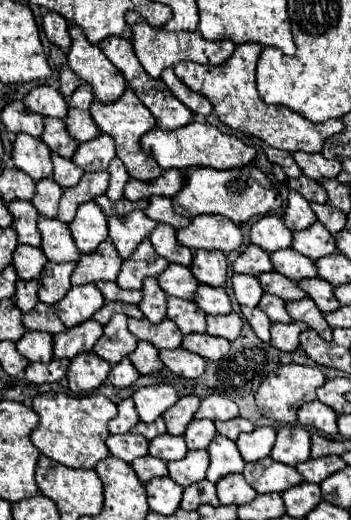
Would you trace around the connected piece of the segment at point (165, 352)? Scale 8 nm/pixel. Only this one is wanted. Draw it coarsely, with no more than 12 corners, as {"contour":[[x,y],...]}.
{"contour":[[161,349],[161,361],[179,377],[195,379],[205,359],[191,351]]}

